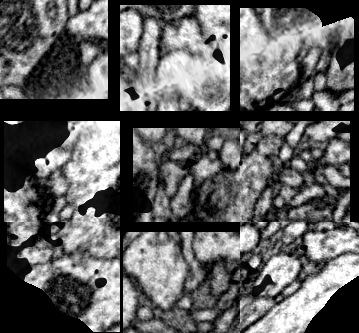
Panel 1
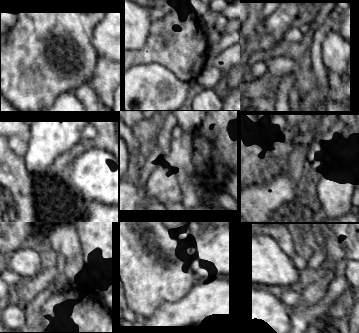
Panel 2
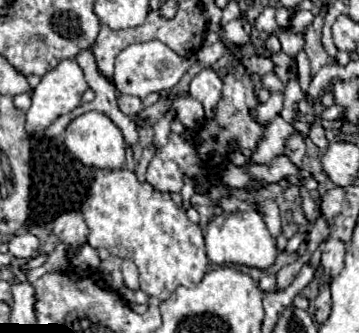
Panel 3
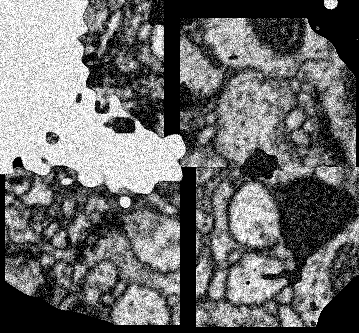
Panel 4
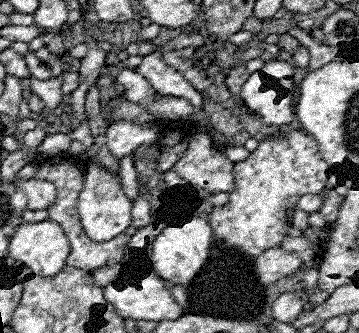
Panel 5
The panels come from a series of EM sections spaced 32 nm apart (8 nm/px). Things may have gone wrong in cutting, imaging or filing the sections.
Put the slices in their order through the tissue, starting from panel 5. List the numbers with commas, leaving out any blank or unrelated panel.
5, 4, 3, 2, 1

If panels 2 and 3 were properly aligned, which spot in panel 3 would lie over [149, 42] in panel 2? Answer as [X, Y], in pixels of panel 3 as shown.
[150, 17]

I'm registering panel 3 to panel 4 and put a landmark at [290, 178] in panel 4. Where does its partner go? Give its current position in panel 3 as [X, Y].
[96, 196]

